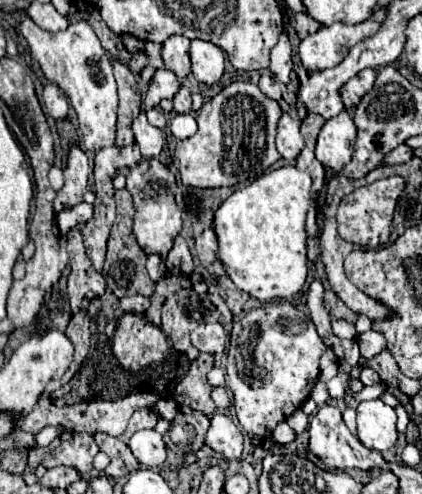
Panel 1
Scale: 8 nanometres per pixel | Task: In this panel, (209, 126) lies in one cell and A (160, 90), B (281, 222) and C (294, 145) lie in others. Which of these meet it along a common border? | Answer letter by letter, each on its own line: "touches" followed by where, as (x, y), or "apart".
A: apart
B: touches (258, 177)
C: touches (275, 136)

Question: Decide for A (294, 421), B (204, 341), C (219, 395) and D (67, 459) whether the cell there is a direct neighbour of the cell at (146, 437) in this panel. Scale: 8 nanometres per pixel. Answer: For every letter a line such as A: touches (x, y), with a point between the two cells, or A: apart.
A: apart
B: apart
C: apart
D: apart

